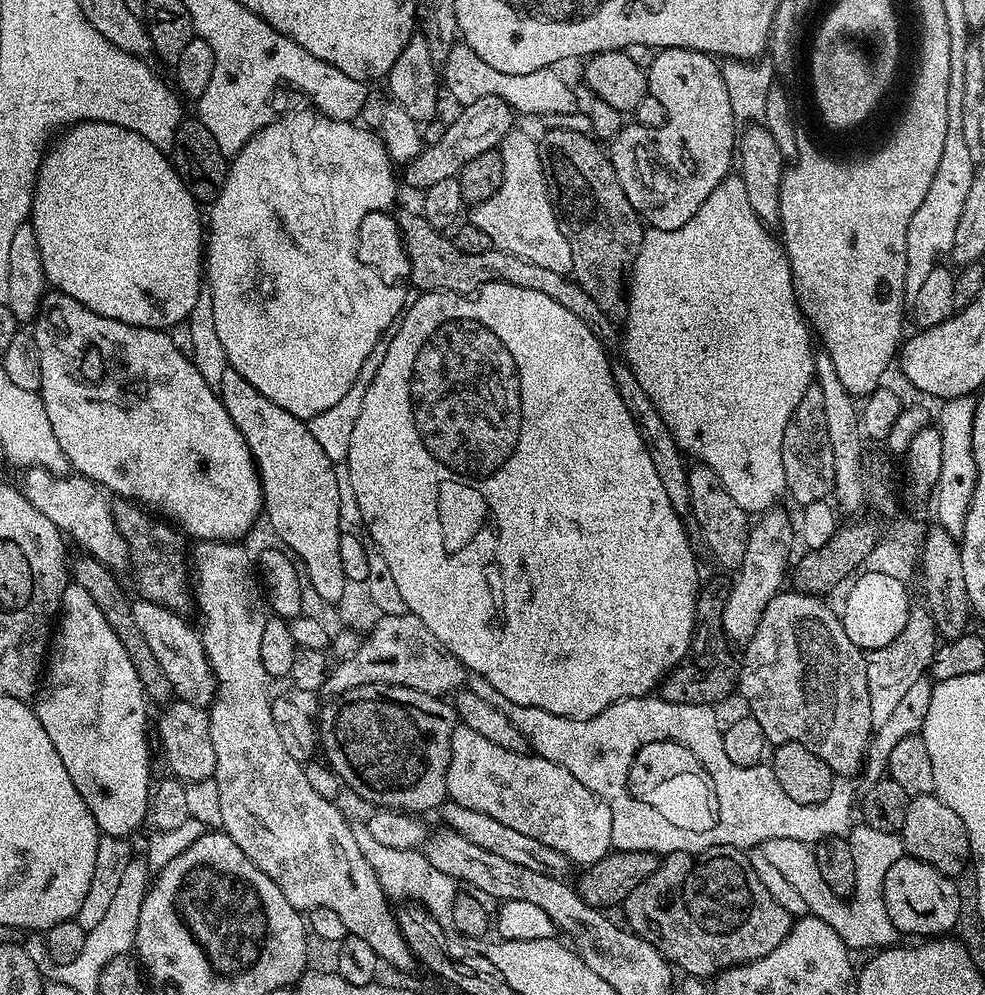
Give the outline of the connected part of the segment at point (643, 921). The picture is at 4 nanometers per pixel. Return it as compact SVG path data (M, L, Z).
M707 848L705 852L667 853L661 859L660 865L654 870L654 874L650 874L650 878L646 878L646 882L638 885L624 899L622 911L624 911L625 918L628 919L626 924L631 931L646 942L650 942L650 946L657 948L669 964L675 966L679 971L681 968L684 974L692 978L712 978L726 968L733 968L746 962L754 962L758 958L770 954L770 950L774 950L778 946L778 942L782 942L782 938L786 938L786 934L792 929L794 923L794 917L785 908L778 906L774 902L774 898L770 898L770 890L766 890L766 886L762 886L762 878L758 878L758 874L754 874L754 866L750 866L748 852L742 848Z

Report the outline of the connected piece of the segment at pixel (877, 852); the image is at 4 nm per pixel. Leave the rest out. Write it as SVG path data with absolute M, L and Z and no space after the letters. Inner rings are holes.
M856 826L851 829L850 843L854 850L856 888L849 900L834 894L834 890L830 890L826 882L822 882L822 874L818 874L818 862L809 845L794 842L794 838L770 838L758 847L762 850L762 855L790 881L790 887L806 901L809 913L829 924L848 949L883 950L893 947L898 939L896 927L894 922L890 922L890 914L884 901L884 879L886 870L890 870L892 865L894 853L890 845L876 844L876 840L878 834L873 828Z

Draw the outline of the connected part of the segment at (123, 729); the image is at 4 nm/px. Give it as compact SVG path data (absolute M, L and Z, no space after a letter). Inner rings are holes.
M69 582L64 591L64 597L60 600L60 611L58 613L58 623L54 628L54 635L50 641L50 659L46 664L46 671L42 676L42 683L38 689L38 695L34 700L36 717L38 722L42 722L42 730L50 734L50 742L54 742L54 750L58 750L58 758L62 758L62 766L66 766L66 774L70 774L70 782L74 782L74 790L82 794L94 822L100 827L101 833L106 836L131 837L131 832L136 832L140 828L143 820L147 821L150 816L150 789L153 787L152 778L152 758L148 751L148 708L146 705L146 695L143 684L135 673L134 666L131 665L130 658L127 657L125 646L118 640L118 634L110 628L106 622L105 615L98 608L98 603L90 598L89 591L84 590L75 582Z

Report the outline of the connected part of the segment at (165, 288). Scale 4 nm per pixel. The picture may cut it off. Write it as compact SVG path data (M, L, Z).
M83 120L80 124L71 125L45 151L44 159L40 162L40 170L36 174L30 223L36 235L38 254L42 258L44 279L55 291L74 298L74 302L82 302L82 306L94 310L94 314L114 318L123 324L169 330L174 325L187 321L190 310L194 310L194 302L198 302L198 294L202 290L202 249L206 244L206 224L202 216L200 220L200 211L201 205L190 194L184 179L177 174L175 166L163 149L146 142L146 138L142 138L142 134L134 130L126 130L110 122Z

